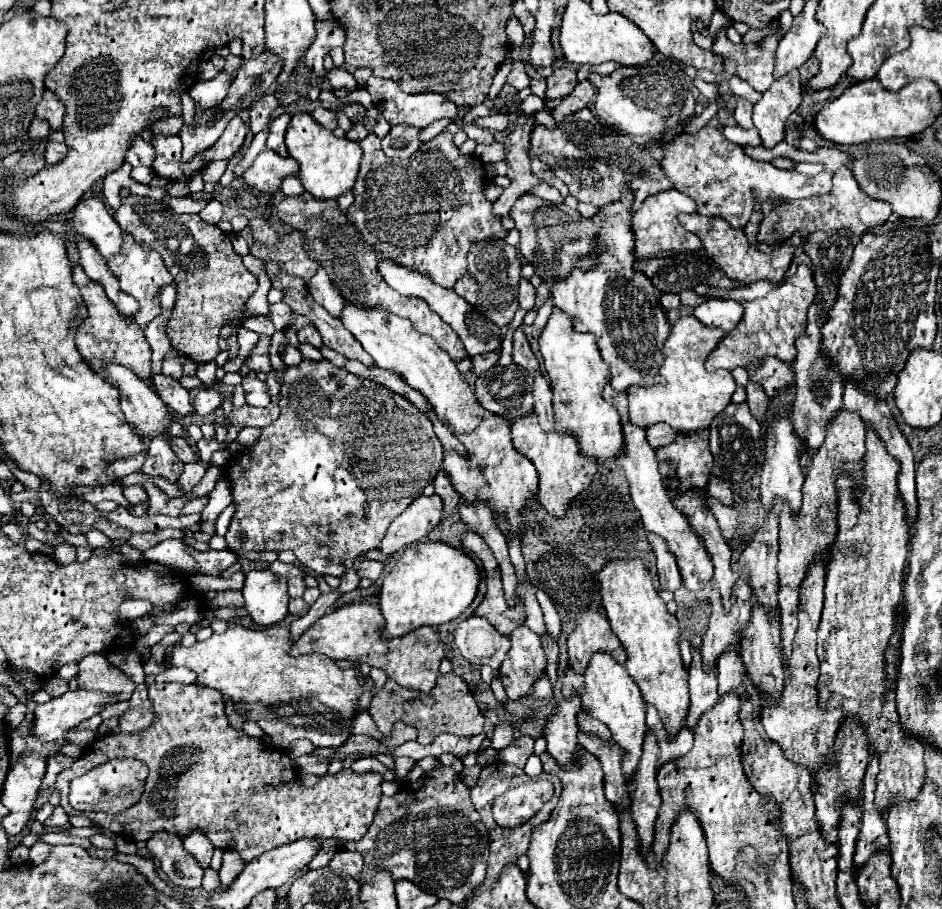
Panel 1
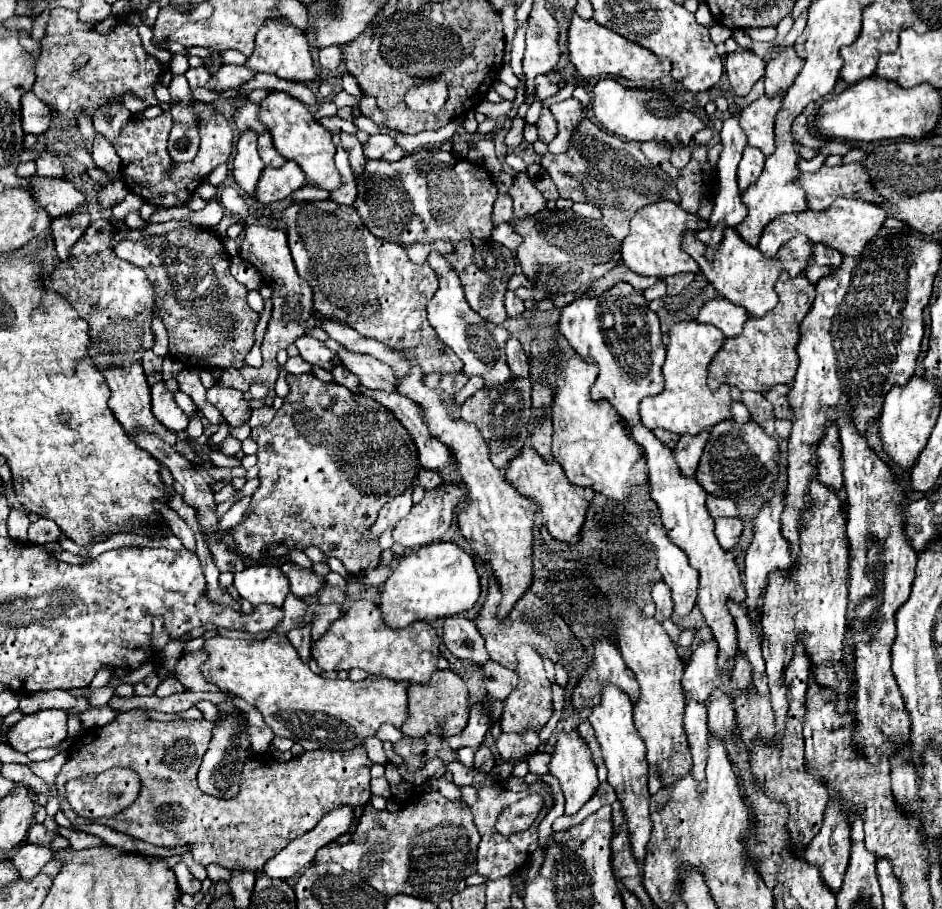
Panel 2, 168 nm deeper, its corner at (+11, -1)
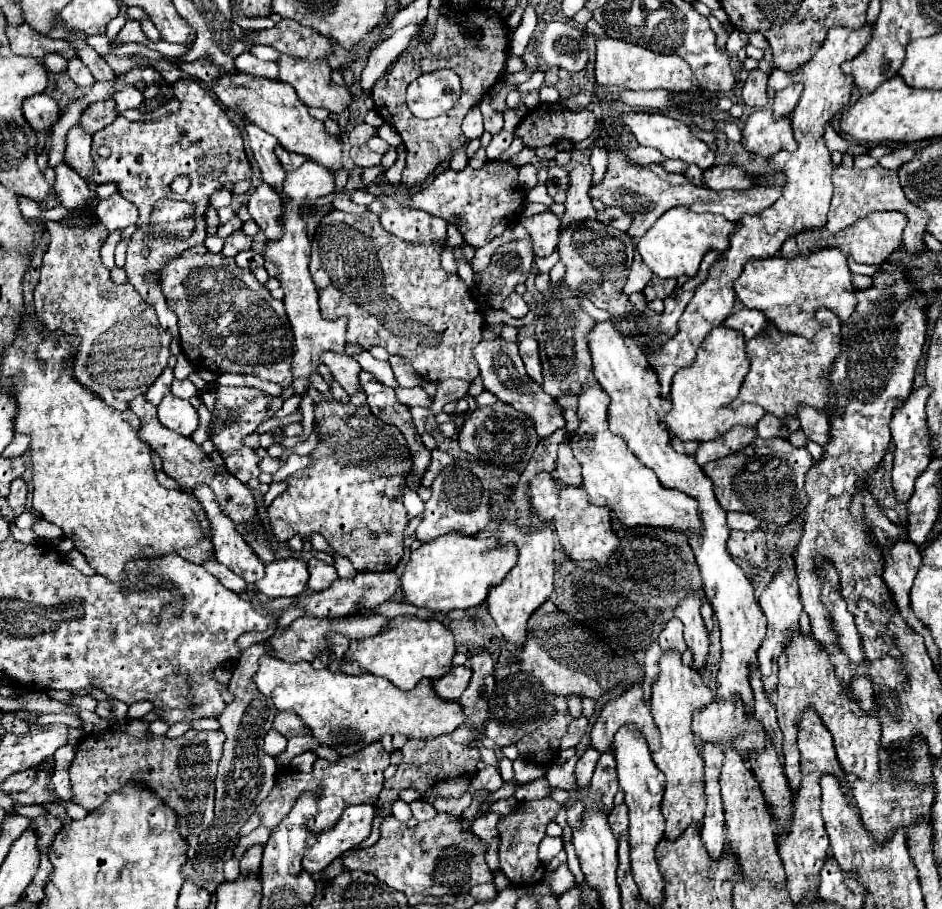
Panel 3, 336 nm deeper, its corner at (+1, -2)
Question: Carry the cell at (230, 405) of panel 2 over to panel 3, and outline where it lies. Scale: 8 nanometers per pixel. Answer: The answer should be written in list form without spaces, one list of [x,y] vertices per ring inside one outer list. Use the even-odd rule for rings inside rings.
[[[216,387],[216,401],[214,401],[214,411],[212,411],[212,431],[214,435],[210,435],[216,451],[224,457],[226,469],[240,481],[240,483],[248,483],[250,479],[260,475],[260,461],[262,457],[256,455],[254,449],[246,447],[242,441],[244,437],[248,437],[250,433],[256,431],[256,427],[260,423],[264,423],[266,419],[274,417],[278,409],[282,409],[284,399],[282,397],[272,397],[260,389],[254,387]]]

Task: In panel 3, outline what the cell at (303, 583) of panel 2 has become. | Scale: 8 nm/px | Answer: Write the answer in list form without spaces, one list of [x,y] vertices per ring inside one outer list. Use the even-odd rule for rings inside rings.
[[[318,559],[308,561],[308,571],[310,571],[308,587],[312,591],[324,591],[338,579],[336,569],[332,565],[326,565],[324,561],[318,561]]]

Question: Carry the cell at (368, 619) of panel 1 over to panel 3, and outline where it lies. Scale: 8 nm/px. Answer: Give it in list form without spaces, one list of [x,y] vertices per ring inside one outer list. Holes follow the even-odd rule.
[[[396,617],[392,627],[376,637],[354,641],[346,653],[348,661],[358,661],[364,671],[392,681],[398,689],[414,689],[422,679],[438,679],[452,667],[456,643],[452,631],[436,621],[422,621],[418,617]]]

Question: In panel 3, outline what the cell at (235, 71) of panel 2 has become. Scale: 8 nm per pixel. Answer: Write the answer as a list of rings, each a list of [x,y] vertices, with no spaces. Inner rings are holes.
[[[242,53],[236,61],[236,69],[246,75],[254,77],[268,77],[268,79],[278,79],[278,65],[274,61],[262,61],[254,57],[252,53]]]

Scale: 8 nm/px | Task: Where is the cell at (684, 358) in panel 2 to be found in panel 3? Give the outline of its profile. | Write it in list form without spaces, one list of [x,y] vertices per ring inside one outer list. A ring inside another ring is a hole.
[[[720,325],[712,329],[702,345],[698,347],[698,357],[690,369],[682,369],[674,375],[670,401],[672,411],[664,417],[664,425],[670,433],[682,441],[712,441],[730,431],[736,425],[756,427],[764,417],[764,409],[754,405],[742,405],[730,409],[728,405],[738,397],[738,389],[750,369],[750,357],[746,355],[744,335],[736,329]]]

